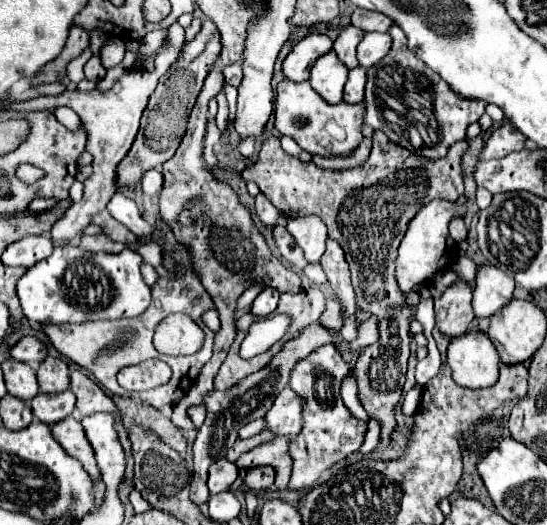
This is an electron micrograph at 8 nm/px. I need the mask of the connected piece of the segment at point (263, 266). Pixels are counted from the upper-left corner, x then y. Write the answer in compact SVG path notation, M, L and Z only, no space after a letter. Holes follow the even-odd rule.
M216 64L210 70L206 82L204 81L202 90L196 100L196 106L194 106L192 114L188 118L188 130L182 138L180 148L176 150L174 158L170 158L164 164L164 188L160 192L160 214L166 220L166 224L172 226L172 232L174 232L176 240L190 252L192 266L194 266L196 274L200 276L204 288L214 296L216 310L220 314L220 330L216 332L216 338L214 338L214 354L212 354L210 362L202 368L202 372L196 378L190 392L184 398L180 398L174 406L172 422L180 430L192 430L194 428L192 420L186 414L186 408L190 408L190 404L202 404L204 402L202 398L214 388L212 386L214 376L220 370L222 362L226 360L228 348L230 348L230 344L236 336L236 330L234 330L234 326L230 326L230 322L234 322L234 302L242 294L242 272L246 272L246 278L250 278L252 284L266 282L268 286L276 288L278 292L296 294L296 292L302 290L300 276L296 272L288 270L286 266L282 266L282 262L272 256L270 248L264 242L264 236L254 226L254 222L250 218L250 212L240 204L240 200L232 192L232 188L228 184L216 180L202 166L202 144L204 144L204 134L206 134L208 104L210 99L223 91L223 88L209 88L210 78L218 78L218 82L224 82L220 64ZM198 194L202 194L202 202L194 206L198 224L196 226L178 226L176 224L178 212L182 212L188 198L198 196Z

